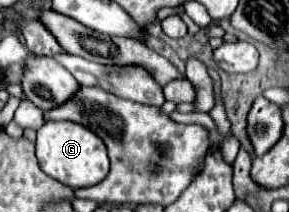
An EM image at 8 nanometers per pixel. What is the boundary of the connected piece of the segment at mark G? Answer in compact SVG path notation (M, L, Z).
M48 120L38 130L36 156L38 156L42 170L48 176L56 178L58 182L74 190L98 184L108 174L108 156L106 156L104 142L86 126L80 126L70 120Z

